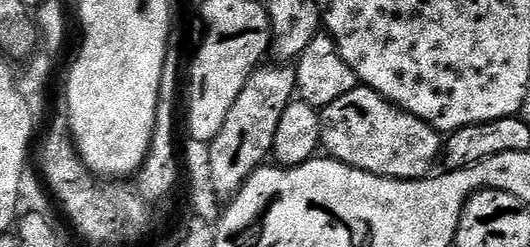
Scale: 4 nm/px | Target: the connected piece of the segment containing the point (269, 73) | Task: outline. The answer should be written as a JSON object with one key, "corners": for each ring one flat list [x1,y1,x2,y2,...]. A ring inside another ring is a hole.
{"corners":[[259,66,248,78,240,98,232,102,220,134,209,143,211,152,211,182,215,194,220,198,234,196,246,179,271,159,276,138,276,126,280,126,280,114,295,99,298,83,294,77,294,68,290,66]]}

